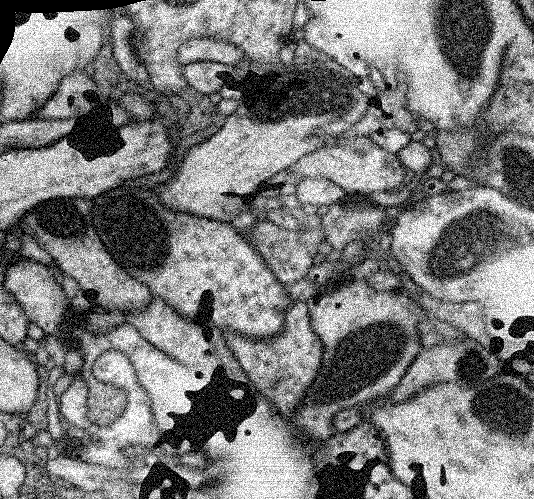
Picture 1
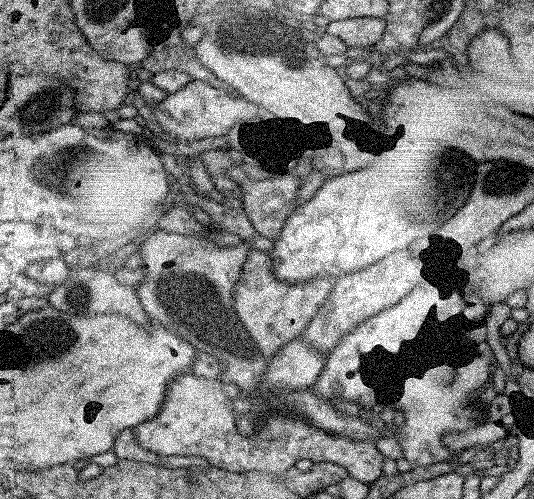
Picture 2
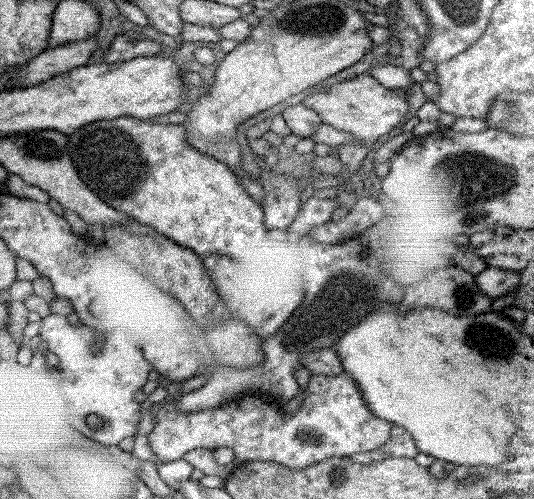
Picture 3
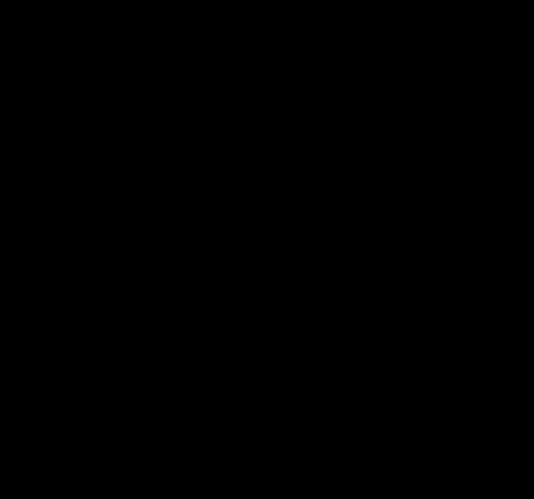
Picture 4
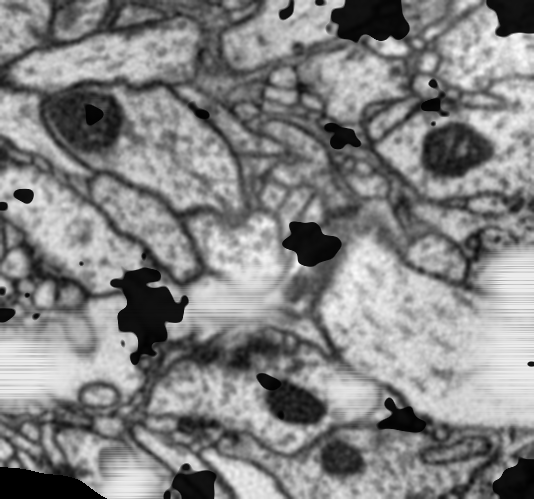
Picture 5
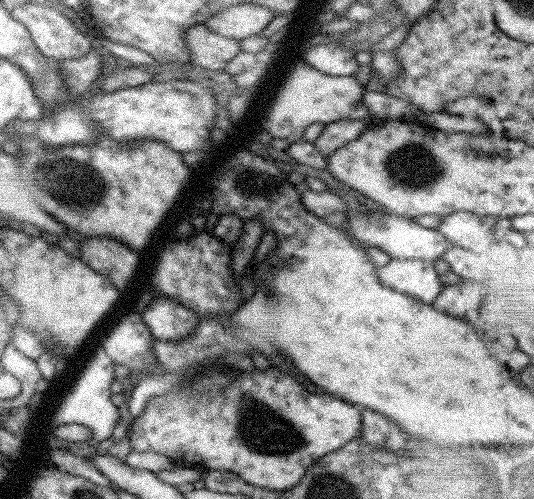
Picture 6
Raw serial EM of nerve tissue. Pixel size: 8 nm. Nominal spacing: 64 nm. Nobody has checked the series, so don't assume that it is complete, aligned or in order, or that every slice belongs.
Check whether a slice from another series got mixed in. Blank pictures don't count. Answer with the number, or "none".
none

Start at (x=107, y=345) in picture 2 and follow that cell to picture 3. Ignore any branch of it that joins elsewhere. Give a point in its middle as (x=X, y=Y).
(x=473, y=391)

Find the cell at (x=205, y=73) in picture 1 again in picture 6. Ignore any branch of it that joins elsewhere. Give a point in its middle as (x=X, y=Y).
(x=211, y=50)

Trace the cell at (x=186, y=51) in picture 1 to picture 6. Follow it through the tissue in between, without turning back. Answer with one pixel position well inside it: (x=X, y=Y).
(x=244, y=21)

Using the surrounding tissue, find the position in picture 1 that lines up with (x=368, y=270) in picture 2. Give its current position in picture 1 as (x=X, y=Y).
(x=185, y=313)

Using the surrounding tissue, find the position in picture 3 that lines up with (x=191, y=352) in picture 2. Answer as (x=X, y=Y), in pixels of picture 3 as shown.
(x=347, y=347)

